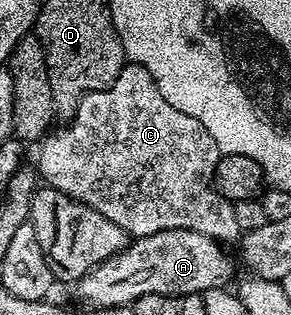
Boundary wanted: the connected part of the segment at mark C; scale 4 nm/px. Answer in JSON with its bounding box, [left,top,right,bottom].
[38,62,240,242]

